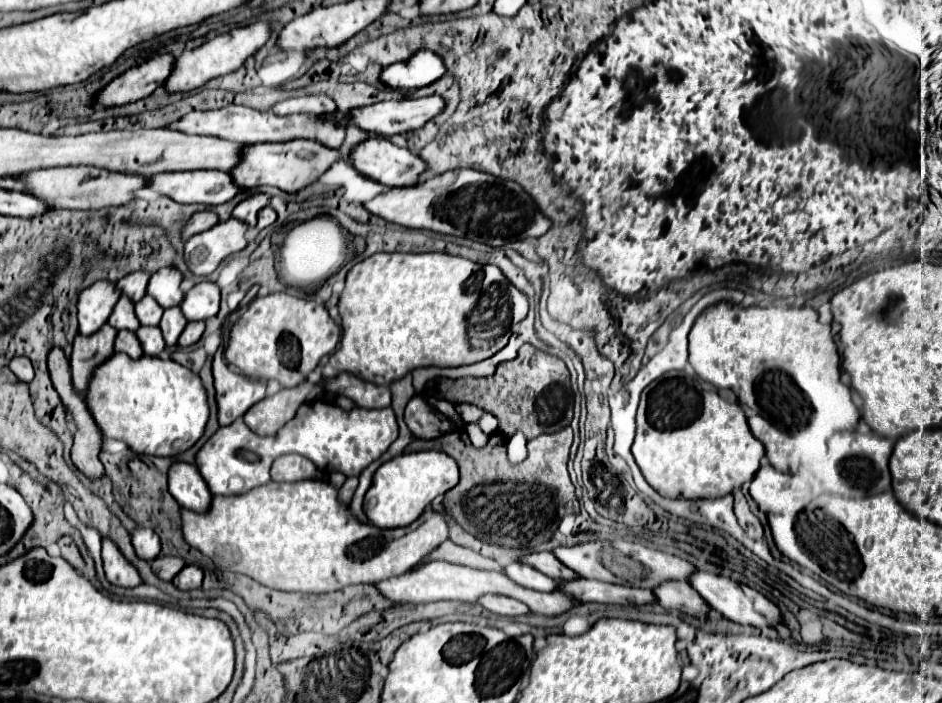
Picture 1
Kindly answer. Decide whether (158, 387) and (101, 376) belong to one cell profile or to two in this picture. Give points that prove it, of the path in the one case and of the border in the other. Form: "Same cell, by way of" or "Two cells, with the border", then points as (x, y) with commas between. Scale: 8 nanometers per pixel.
Same cell, by way of (156, 390)

